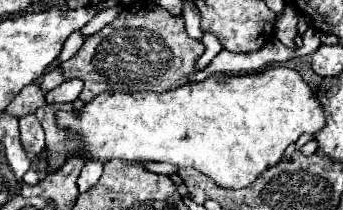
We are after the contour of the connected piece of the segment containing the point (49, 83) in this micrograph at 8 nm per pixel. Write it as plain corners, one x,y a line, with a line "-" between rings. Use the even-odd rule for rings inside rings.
57,65
53,71
49,71
43,81
41,81
41,87
45,87
45,91
51,91
55,89
57,85
61,85
65,81
65,75
63,75
63,69

